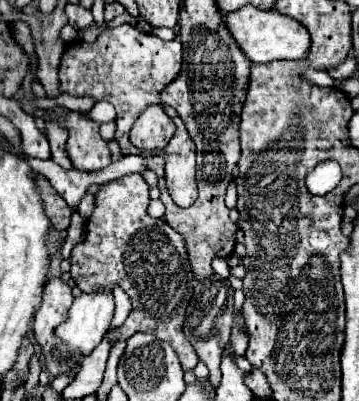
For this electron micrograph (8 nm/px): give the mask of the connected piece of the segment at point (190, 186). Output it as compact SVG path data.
M166 108L170 120L176 124L176 134L172 136L172 140L168 142L166 148L162 150L145 151L133 146L133 154L142 154L148 156L160 154L166 160L165 176L166 186L172 200L186 208L190 206L196 196L198 196L198 188L196 188L196 148L192 138L186 132L186 126L182 122L182 118L178 116L178 112L174 108Z

